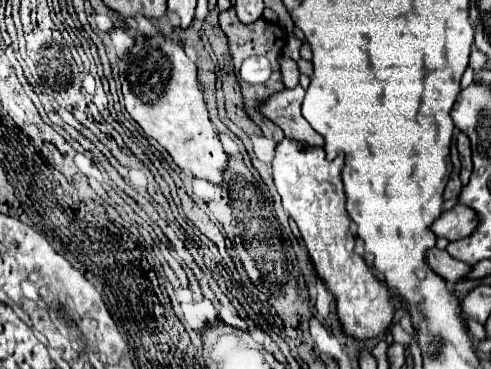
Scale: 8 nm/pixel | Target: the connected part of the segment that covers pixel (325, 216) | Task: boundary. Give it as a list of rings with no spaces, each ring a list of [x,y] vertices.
[[[283,138],[275,146],[273,178],[277,192],[283,198],[283,208],[295,220],[307,244],[315,270],[337,298],[337,316],[343,330],[359,340],[383,334],[393,322],[393,292],[387,290],[355,252],[355,236],[351,232],[351,218],[345,210],[345,192],[341,182],[343,156],[333,162],[325,158],[319,146],[303,146],[303,142]]]

